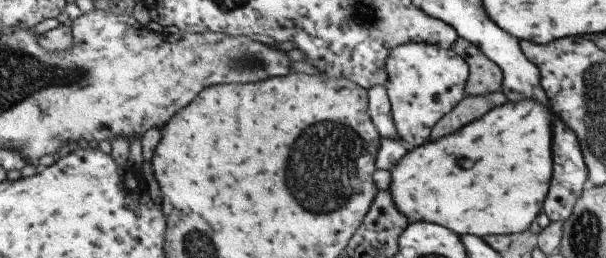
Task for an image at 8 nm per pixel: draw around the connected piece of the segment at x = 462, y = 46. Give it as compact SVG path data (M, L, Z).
M460 37L454 49L468 61L472 74L468 78L467 95L483 96L503 90L505 71L476 44Z

